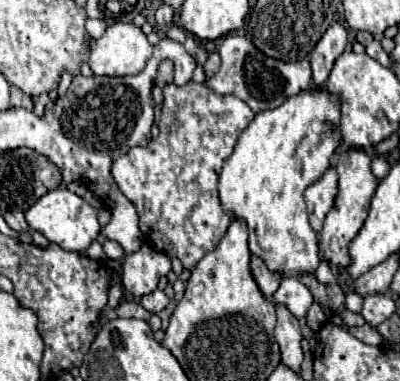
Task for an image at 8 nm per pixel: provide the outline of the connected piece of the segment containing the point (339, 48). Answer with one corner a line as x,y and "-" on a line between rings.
334,23
328,27
328,31
320,37
320,43
312,49
310,63
312,63
312,87
324,89
328,75
332,71
332,65
336,57
346,49
348,45
348,33
340,23

